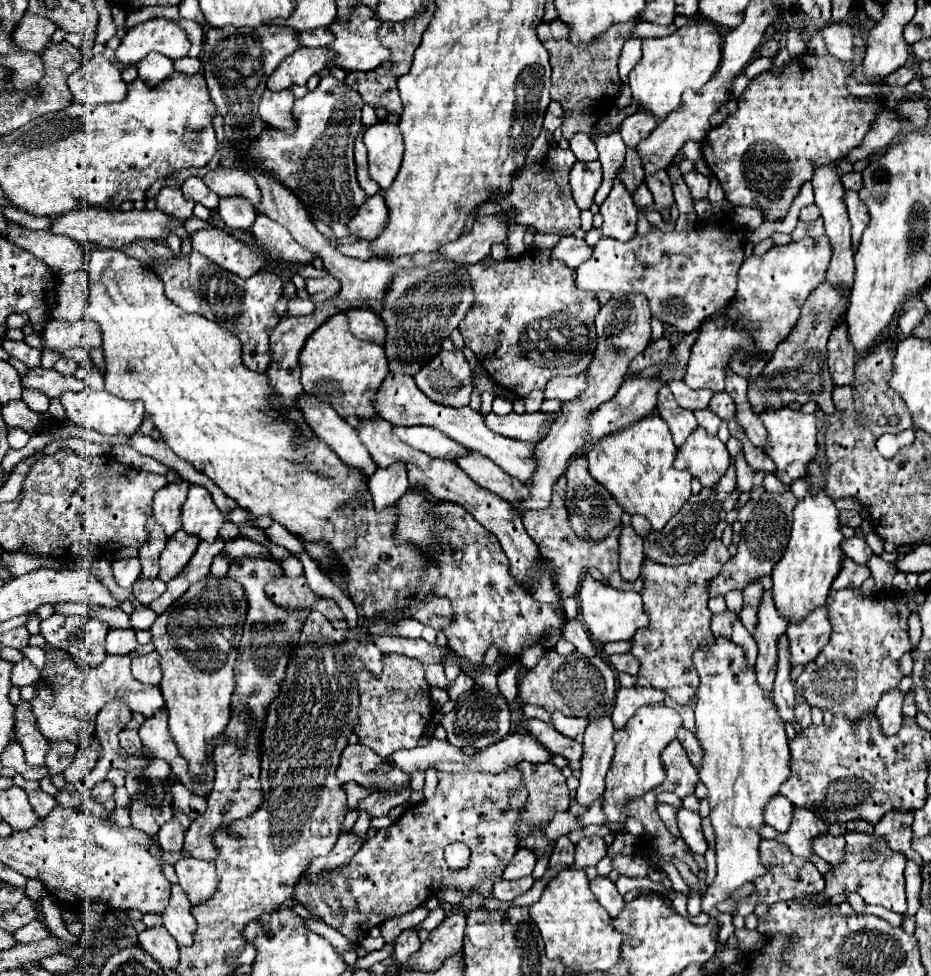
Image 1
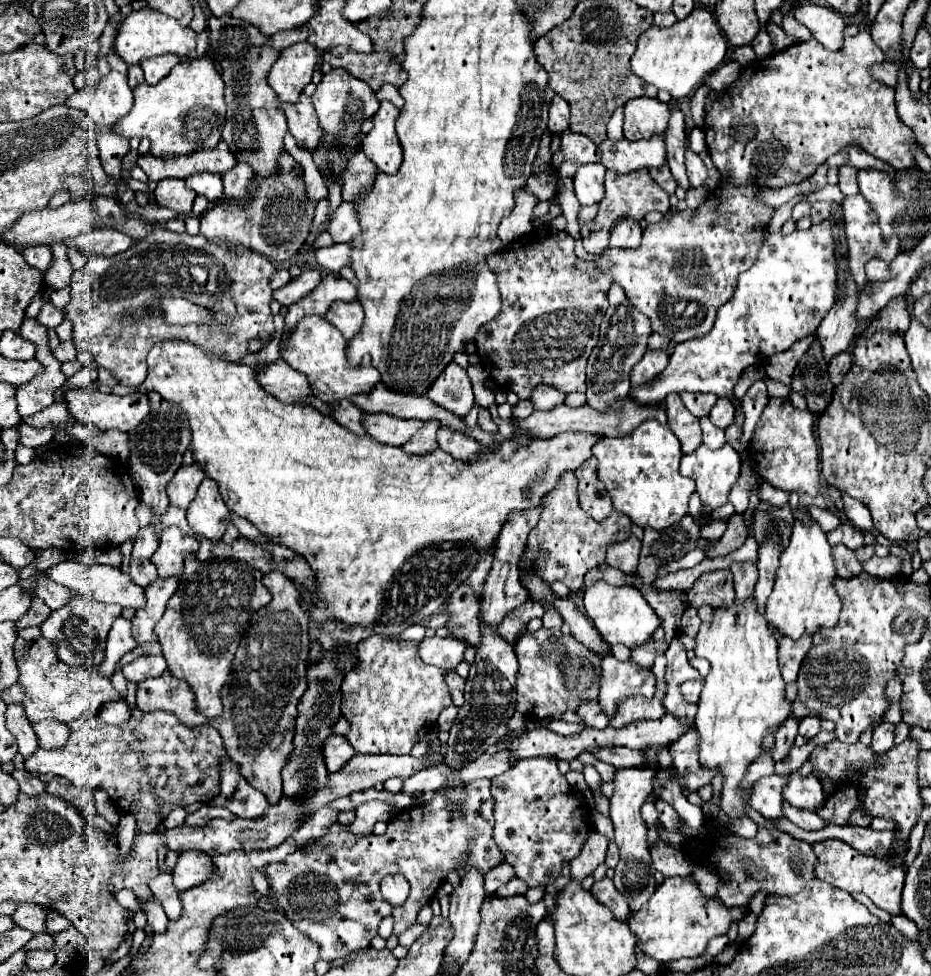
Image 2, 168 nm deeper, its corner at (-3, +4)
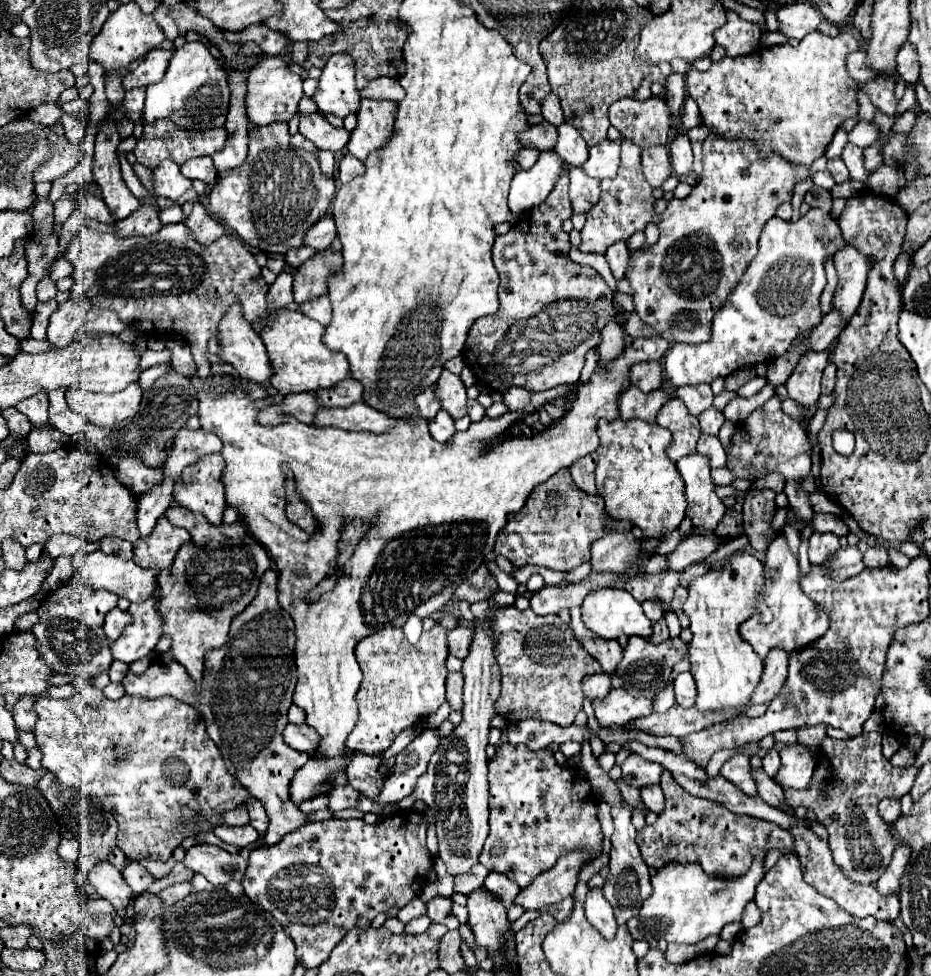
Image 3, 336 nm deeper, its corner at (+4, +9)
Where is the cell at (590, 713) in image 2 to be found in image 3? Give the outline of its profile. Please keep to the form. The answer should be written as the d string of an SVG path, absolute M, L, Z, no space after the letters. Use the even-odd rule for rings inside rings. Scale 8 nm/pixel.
M592 674L582 680L582 692L588 700L604 698L610 692L610 676L608 674Z

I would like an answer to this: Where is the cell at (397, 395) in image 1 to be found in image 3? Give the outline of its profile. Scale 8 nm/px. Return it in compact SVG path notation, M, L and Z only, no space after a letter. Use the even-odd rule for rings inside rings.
M354 378L342 380L336 386L328 388L328 390L318 390L318 400L322 406L352 406L356 402L362 402L362 394L364 394L364 386L360 382L356 382Z

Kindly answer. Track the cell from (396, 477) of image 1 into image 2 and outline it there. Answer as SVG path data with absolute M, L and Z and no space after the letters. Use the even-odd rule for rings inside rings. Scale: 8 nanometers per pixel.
M427 421L423 425L423 429L419 429L415 433L415 437L409 439L409 443L403 445L403 449L407 453L417 453L417 455L423 455L423 453L429 453L429 451L435 451L439 445L435 441L435 433L439 429L439 423L435 421Z

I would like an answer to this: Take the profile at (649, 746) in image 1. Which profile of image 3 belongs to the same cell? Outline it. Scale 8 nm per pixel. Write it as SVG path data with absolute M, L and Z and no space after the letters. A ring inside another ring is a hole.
M622 802L618 808L612 808L614 834L612 834L612 850L610 850L610 872L606 876L604 896L614 908L614 916L618 922L628 922L638 912L642 902L652 894L648 866L636 844L636 830L630 822L630 816L632 816L632 806L628 802Z

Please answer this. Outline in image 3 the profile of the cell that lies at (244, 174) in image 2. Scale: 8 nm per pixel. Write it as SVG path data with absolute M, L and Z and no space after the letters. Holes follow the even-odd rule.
M230 70L228 82L230 82L230 92L232 92L230 110L228 110L228 118L224 124L224 128L228 130L228 140L224 148L212 156L218 172L240 168L248 152L248 116L244 108L246 72Z

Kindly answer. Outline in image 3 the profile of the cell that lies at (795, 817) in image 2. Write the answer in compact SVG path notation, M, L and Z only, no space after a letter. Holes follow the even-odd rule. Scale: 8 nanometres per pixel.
M762 770L752 772L752 774L754 774L756 784L758 784L758 796L760 796L768 806L778 808L778 810L782 810L782 812L792 810L792 808L784 802L784 790L782 790L768 774L764 774Z

